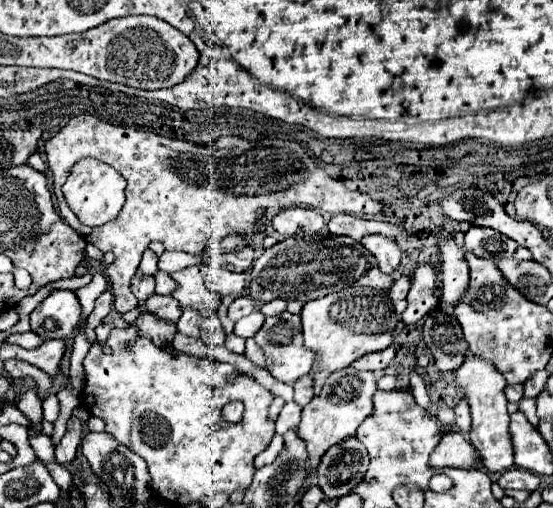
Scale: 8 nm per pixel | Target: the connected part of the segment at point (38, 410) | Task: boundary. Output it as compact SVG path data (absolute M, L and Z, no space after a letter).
M34 388L26 390L20 396L20 400L18 400L16 406L30 420L30 426L40 426L40 420L42 420L42 400L38 398L38 394L36 394Z

